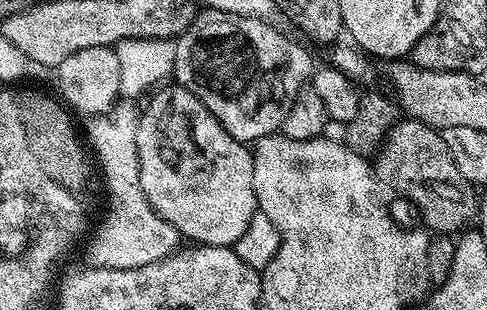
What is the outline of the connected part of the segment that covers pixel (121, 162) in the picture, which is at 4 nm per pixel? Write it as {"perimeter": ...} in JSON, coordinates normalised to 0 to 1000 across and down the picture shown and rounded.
{"perimeter":[[[242,323],[222,365],[193,374],[187,390],[187,439],[203,448],[205,513],[218,516],[222,594],[216,610],[226,661],[222,710],[203,713],[181,768],[183,794],[181,777],[172,794],[175,829],[183,839],[177,845],[195,868],[302,861],[302,848],[331,842],[368,803],[363,739],[329,700],[310,668],[302,629],[294,629],[281,484],[285,352],[273,339],[279,335],[271,323]]]}

